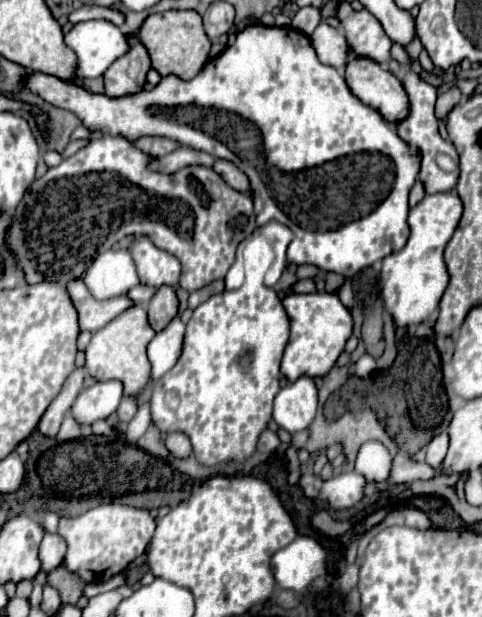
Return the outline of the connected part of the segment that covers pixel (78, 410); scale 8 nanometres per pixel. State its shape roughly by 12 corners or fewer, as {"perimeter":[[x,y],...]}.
{"perimeter":[[98,381],[78,395],[70,413],[92,425],[118,409],[120,381]]}

